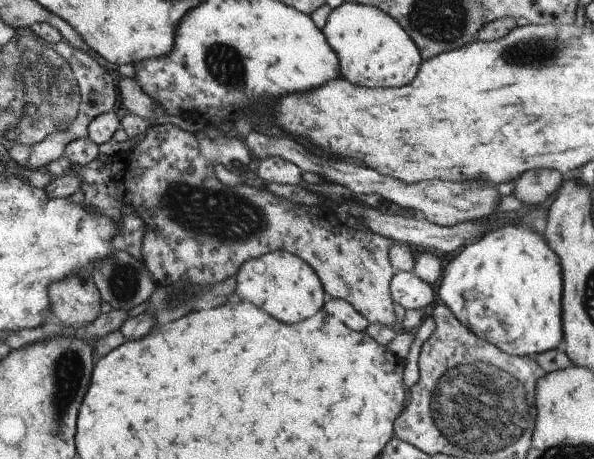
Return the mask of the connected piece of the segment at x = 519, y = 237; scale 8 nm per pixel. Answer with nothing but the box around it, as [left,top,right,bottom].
[439,221,564,357]

